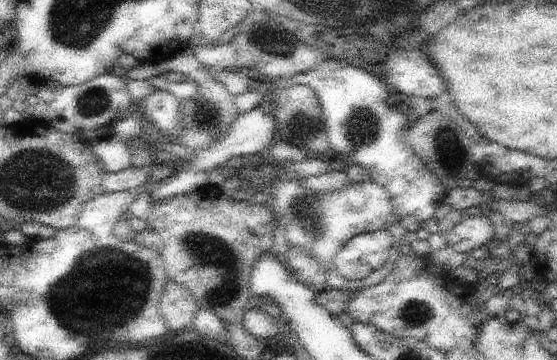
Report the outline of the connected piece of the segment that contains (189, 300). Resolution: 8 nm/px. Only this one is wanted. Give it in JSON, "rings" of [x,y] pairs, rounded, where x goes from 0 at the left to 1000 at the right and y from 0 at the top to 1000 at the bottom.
{"rings":[[[302,775],[296,792],[285,850],[289,878],[311,922],[348,906],[352,872],[359,858],[348,817],[307,775]]]}

